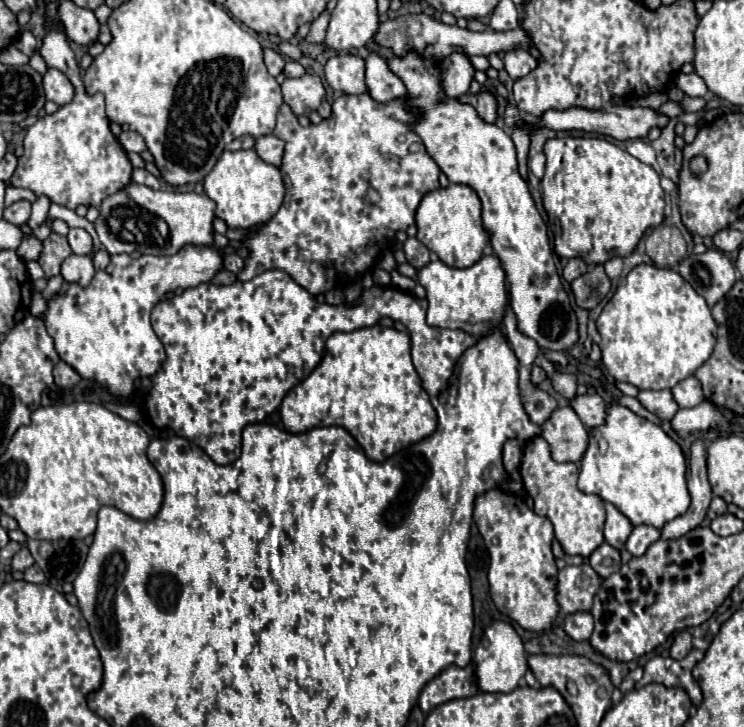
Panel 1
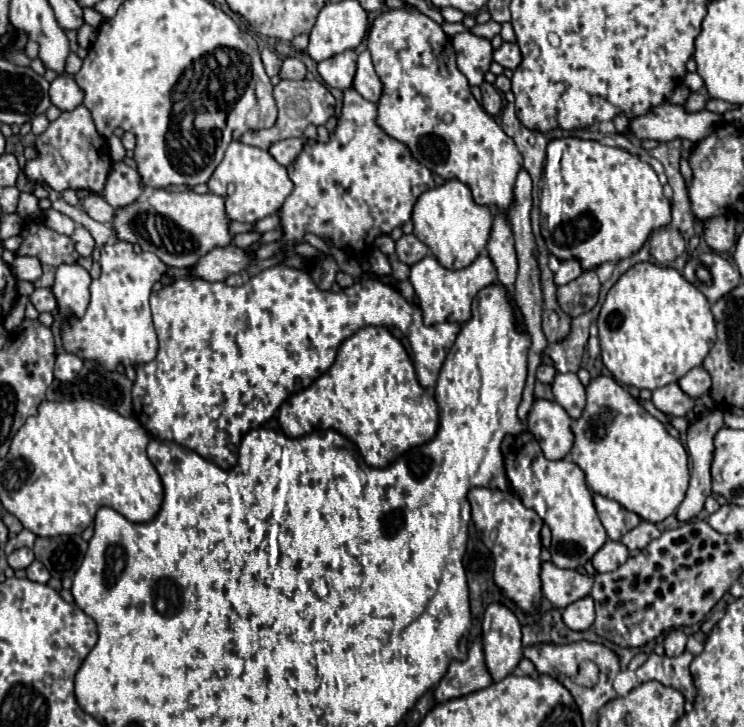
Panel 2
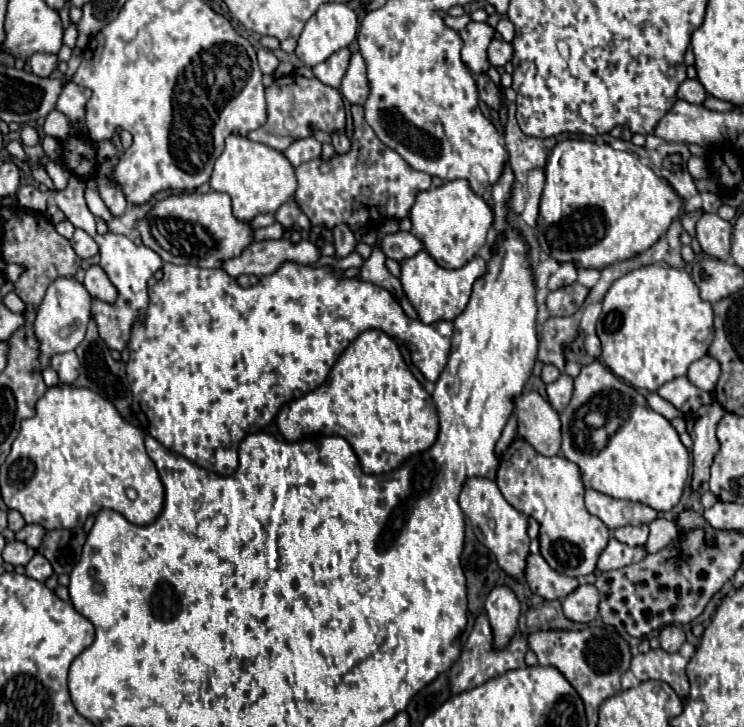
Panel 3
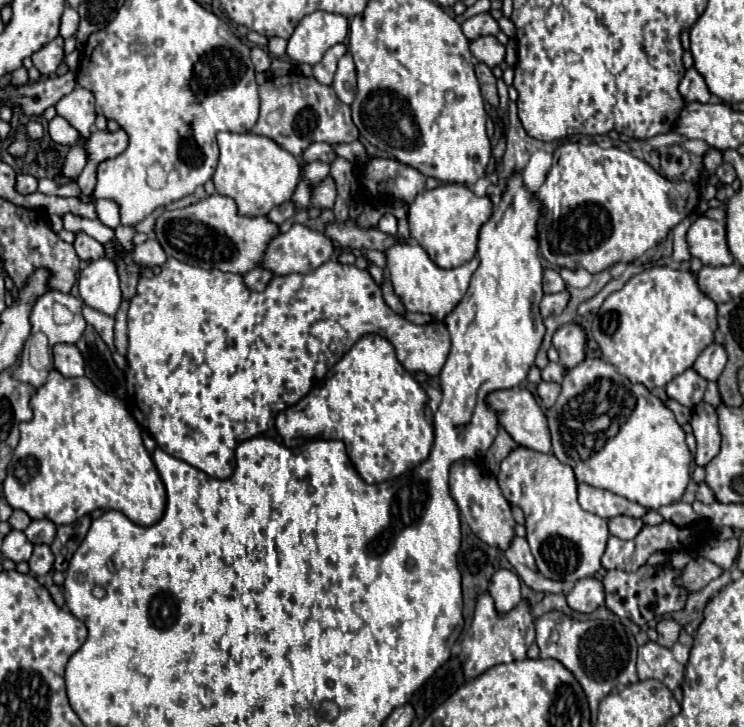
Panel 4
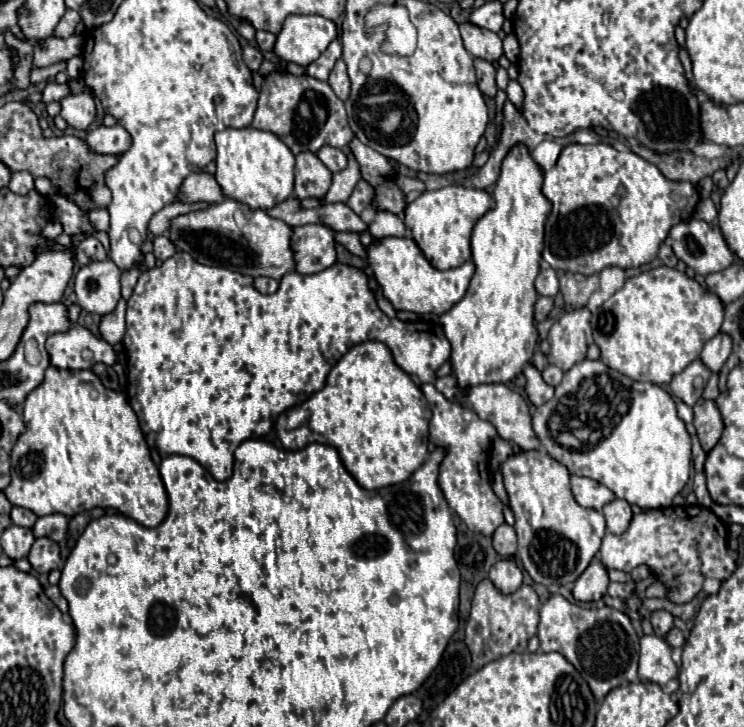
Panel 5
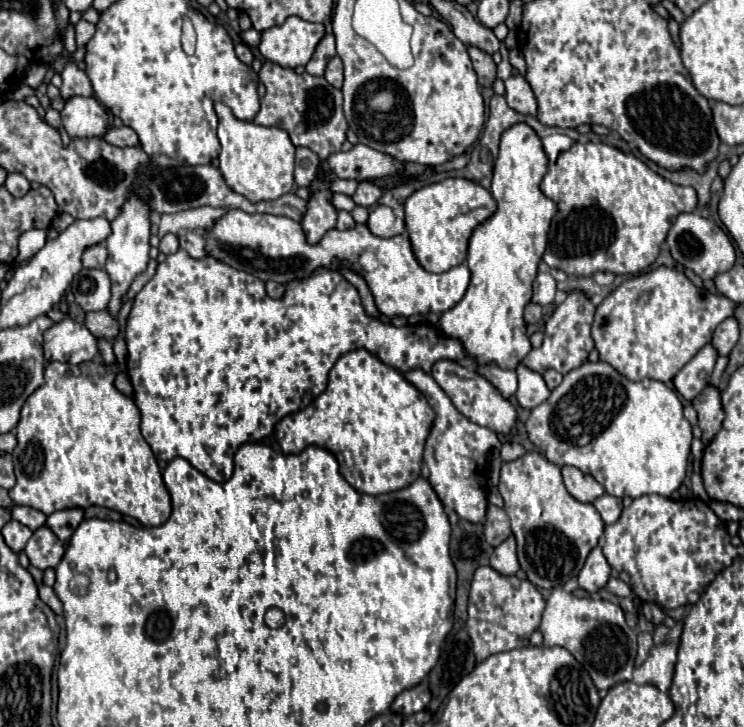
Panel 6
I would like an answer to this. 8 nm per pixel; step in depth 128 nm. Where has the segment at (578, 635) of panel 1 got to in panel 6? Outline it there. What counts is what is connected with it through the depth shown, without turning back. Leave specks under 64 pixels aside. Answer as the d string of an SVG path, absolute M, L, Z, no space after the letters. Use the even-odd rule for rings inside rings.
M596 546L588 558L586 558L586 564L582 568L582 572L578 574L578 582L580 582L580 588L588 590L590 594L598 592L602 586L606 586L610 578L610 566L602 554L602 548Z

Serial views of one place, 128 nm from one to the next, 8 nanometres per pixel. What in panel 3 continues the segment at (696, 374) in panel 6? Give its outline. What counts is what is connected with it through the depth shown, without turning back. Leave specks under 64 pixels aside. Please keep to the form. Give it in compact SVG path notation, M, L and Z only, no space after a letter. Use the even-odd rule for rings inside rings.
M678 376L678 378L670 380L670 382L666 382L666 384L658 390L658 394L660 394L664 400L672 402L672 404L674 404L678 410L682 410L684 414L694 412L694 410L698 410L698 408L704 406L704 404L712 404L710 394L704 392L704 390L700 390L700 388L696 388L696 386L688 380L688 376Z

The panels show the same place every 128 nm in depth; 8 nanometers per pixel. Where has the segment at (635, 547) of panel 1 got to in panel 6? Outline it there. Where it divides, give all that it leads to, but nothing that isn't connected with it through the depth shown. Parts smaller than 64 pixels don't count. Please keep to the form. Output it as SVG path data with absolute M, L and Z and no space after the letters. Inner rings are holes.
M604 494L604 496L596 498L592 504L600 512L600 516L602 516L606 526L614 524L622 514L622 500L616 498L616 496L610 496L610 494Z

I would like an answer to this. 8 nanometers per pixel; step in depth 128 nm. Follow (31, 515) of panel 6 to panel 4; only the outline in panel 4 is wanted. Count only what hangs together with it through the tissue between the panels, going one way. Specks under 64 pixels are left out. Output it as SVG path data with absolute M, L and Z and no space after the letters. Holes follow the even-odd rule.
M14 510L14 514L10 516L8 522L10 522L10 526L16 528L16 530L26 530L28 524L32 522L32 518L30 518L24 510Z

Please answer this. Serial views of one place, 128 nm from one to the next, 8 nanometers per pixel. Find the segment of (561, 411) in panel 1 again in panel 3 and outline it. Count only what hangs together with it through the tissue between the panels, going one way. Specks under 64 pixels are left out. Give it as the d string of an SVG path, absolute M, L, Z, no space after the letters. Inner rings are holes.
M536 390L514 398L514 416L518 420L518 436L534 446L542 456L560 452L560 418L558 412Z

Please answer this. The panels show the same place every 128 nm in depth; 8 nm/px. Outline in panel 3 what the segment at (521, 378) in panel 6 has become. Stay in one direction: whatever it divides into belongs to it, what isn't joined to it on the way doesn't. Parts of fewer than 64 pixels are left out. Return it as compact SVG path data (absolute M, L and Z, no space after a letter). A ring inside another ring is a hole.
M562 374L556 382L552 382L552 384L546 386L548 402L550 402L550 406L552 406L556 412L562 412L562 410L568 406L570 398L572 398L572 384L574 384L574 380L572 380L570 376Z

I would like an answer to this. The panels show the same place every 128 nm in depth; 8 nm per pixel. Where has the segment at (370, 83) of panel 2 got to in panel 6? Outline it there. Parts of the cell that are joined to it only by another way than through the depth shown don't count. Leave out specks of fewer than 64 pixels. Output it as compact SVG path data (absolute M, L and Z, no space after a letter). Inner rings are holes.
M334 56L324 72L324 78L334 86L334 88L342 88L342 60L338 56Z

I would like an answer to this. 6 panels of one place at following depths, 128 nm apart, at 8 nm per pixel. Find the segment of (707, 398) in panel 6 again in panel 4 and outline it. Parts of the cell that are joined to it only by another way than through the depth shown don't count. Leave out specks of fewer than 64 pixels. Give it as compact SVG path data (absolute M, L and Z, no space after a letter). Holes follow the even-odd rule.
M700 402L694 410L692 410L692 430L698 442L698 450L696 450L696 464L698 466L706 466L720 450L720 430L718 430L718 416L716 416L716 408Z

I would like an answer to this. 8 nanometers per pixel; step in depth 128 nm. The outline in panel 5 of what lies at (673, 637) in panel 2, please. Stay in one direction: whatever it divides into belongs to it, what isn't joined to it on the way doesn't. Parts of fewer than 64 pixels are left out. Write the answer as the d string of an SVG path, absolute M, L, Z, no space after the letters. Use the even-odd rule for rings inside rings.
M656 610L656 612L652 612L650 622L652 622L654 634L660 636L660 638L664 638L670 628L674 628L674 618L672 618L672 614L666 612L666 610Z

